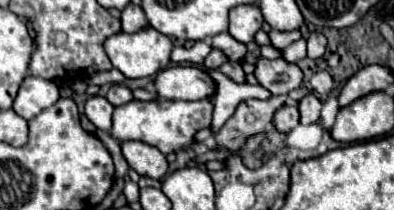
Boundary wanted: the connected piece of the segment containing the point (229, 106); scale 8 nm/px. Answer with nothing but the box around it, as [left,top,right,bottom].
[205,69,272,133]

